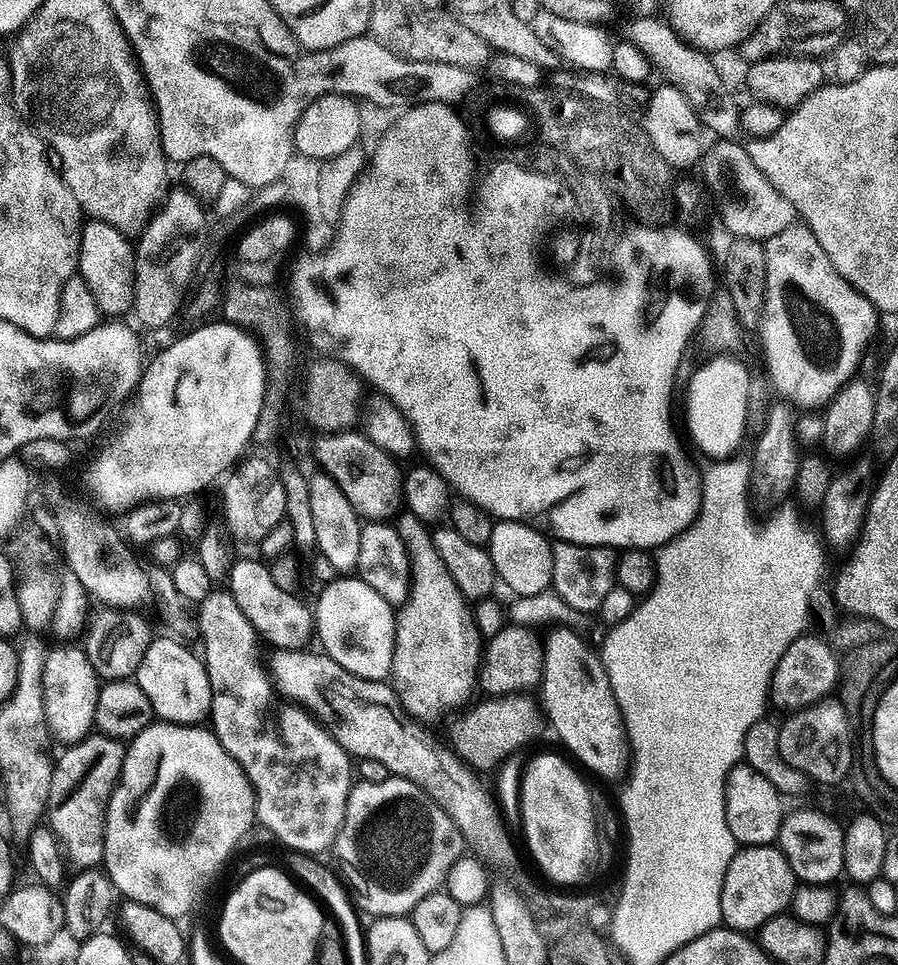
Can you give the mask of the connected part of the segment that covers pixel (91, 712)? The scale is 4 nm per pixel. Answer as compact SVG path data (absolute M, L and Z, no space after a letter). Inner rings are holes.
M56 646L48 653L44 669L42 670L42 698L46 710L46 722L48 723L48 735L53 741L61 740L61 745L77 744L93 731L96 722L96 703L102 683L96 675L94 666L90 666L90 658L80 646Z

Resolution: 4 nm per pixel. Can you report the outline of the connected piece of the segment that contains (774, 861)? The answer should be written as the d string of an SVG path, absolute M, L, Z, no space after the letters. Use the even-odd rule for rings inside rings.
M771 844L741 847L734 854L730 866L726 866L726 874L722 878L720 919L737 932L755 933L770 918L789 911L797 886L794 870L790 870L790 862L780 853L779 847Z

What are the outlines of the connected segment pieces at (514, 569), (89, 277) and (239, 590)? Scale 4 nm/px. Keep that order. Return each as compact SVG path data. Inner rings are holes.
M496 520L492 525L490 542L486 546L494 562L496 579L512 591L513 597L528 596L547 592L552 587L554 558L553 541L538 528L531 528L517 520Z
M89 219L80 229L80 266L78 274L90 286L94 302L98 302L101 313L108 318L120 318L132 306L134 294L134 266L136 254L129 237L123 236L114 226L101 220Z
M238 558L232 563L226 581L227 591L232 593L234 602L242 606L242 614L250 618L250 626L259 633L261 639L276 650L300 650L308 639L314 636L314 612L299 600L296 592L282 590L274 583L272 569L263 559L244 560Z

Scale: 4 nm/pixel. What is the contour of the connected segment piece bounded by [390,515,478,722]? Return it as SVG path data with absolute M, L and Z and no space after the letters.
M398 515L394 523L412 560L412 589L408 592L408 601L399 605L395 613L396 629L390 680L395 687L396 695L400 698L400 704L407 710L409 716L414 720L429 722L428 720L436 720L439 716L446 715L451 708L463 709L473 699L472 691L477 691L478 676L475 671L460 672L462 597L454 578L450 578L450 570L446 570L446 562L442 562L442 558L438 558L438 550L434 550L429 525L422 520L418 524L408 524L408 520L401 520Z

